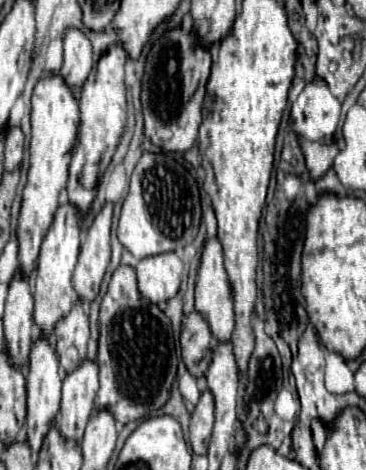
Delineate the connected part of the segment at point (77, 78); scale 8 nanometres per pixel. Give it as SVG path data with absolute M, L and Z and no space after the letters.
M69 28L63 38L63 50L65 50L65 62L61 68L61 76L65 84L71 88L73 96L79 96L93 68L93 50L85 32Z

